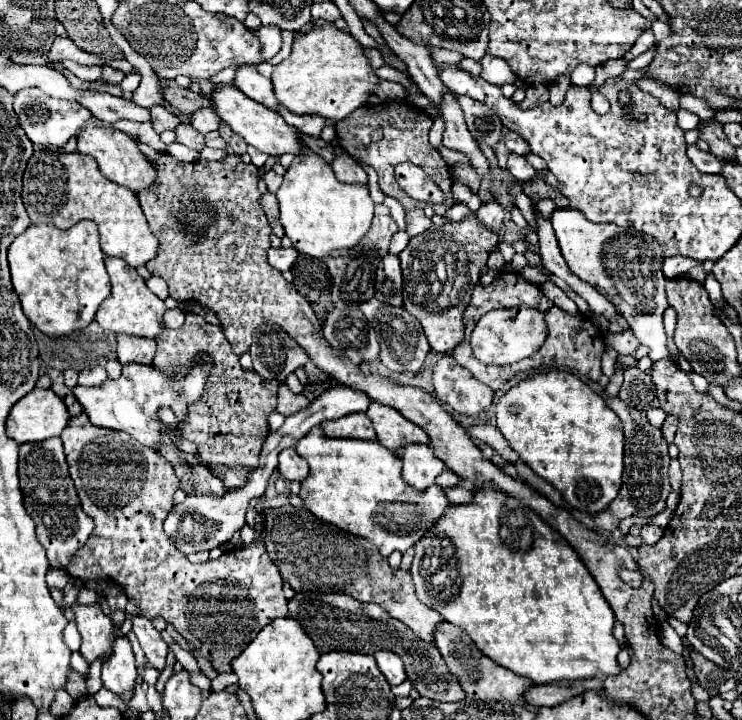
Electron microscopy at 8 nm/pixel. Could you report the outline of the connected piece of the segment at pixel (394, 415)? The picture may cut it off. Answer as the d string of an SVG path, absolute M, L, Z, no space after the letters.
M371 401L365 415L371 419L371 423L375 427L377 441L383 447L389 447L391 451L399 449L401 445L407 445L407 443L429 443L427 433L421 427L417 427L415 423L407 421L393 407Z

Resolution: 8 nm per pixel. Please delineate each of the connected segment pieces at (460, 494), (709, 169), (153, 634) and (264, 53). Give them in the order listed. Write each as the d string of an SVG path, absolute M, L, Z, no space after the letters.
M451 487L451 489L445 489L445 493L447 493L451 505L467 505L475 497L475 493L465 487Z
M695 145L687 147L687 157L701 173L721 173L721 159L717 159L713 153L701 151Z
M133 617L133 633L137 635L143 647L147 661L161 673L165 669L165 659L167 659L167 649L169 649L161 633L145 617Z
M259 27L259 41L261 41L261 59L269 61L281 49L281 29L273 27Z

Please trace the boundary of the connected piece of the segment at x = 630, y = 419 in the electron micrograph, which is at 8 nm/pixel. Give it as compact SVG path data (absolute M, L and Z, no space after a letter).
M607 399L609 407L617 413L617 417L623 423L623 433L625 433L625 473L623 473L623 485L617 495L617 499L609 505L609 513L617 519L623 521L627 517L641 517L641 519L651 519L659 515L665 509L665 499L669 495L669 477L667 477L667 467L669 467L669 453L667 453L667 443L661 435L661 429L653 427L647 423L647 417L639 413L635 407L625 405L621 399Z

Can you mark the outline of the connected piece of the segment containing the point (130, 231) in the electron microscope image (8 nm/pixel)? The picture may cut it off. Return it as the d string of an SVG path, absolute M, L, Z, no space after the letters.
M37 149L27 161L23 175L23 203L33 225L47 223L59 229L69 229L81 219L95 221L101 233L103 253L121 257L131 267L145 265L157 253L159 241L149 231L137 195L105 179L89 155Z

